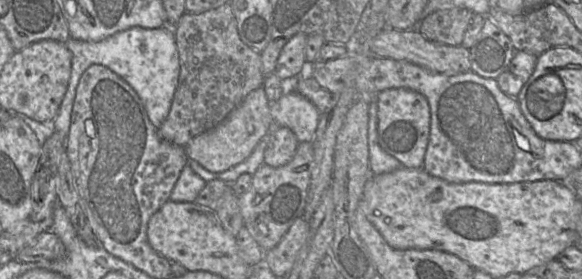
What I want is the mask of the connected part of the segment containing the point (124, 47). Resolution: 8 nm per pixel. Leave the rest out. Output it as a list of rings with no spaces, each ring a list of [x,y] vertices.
[[[166,24],[160,28],[134,26],[98,42],[70,37],[66,46],[72,53],[72,66],[67,91],[58,114],[52,121],[55,132],[67,137],[79,80],[84,71],[93,64],[104,65],[123,78],[142,100],[152,124],[157,129],[162,125],[169,114],[180,75],[176,38],[169,25]]]

